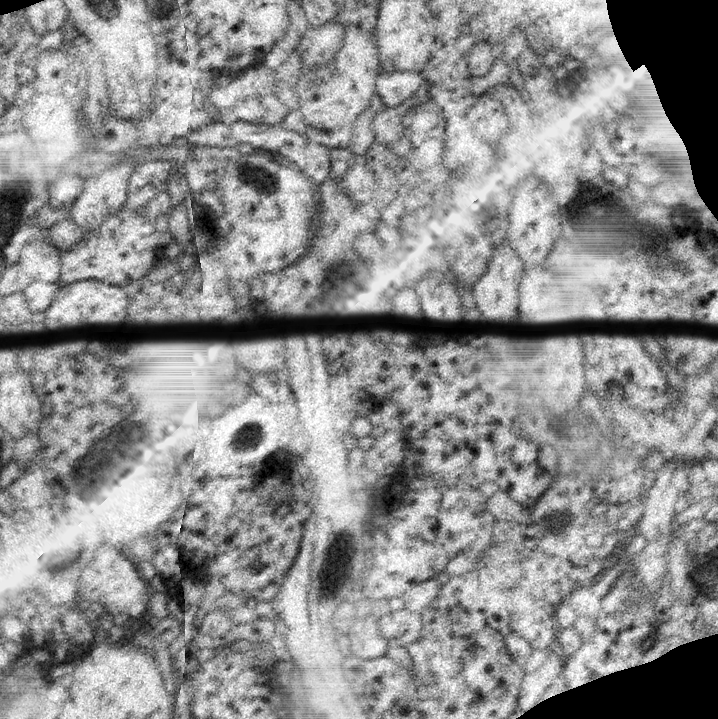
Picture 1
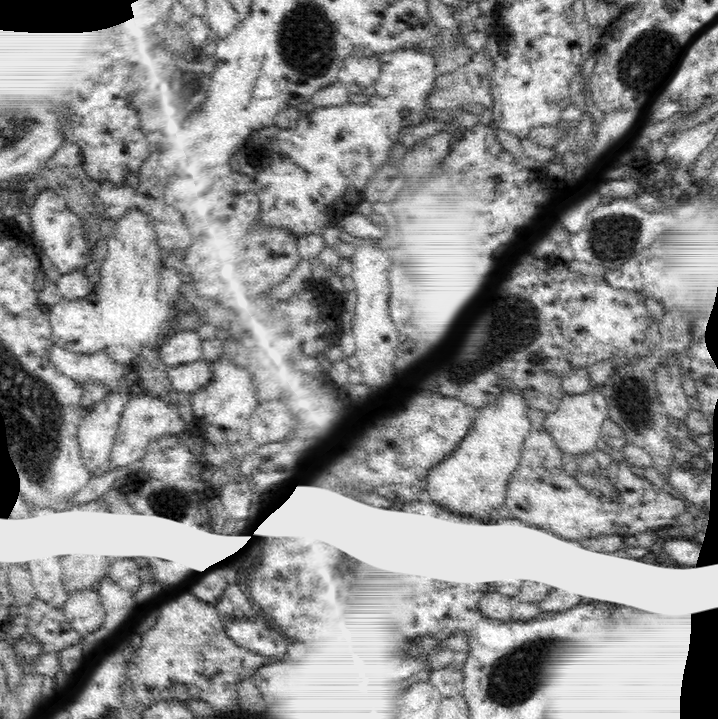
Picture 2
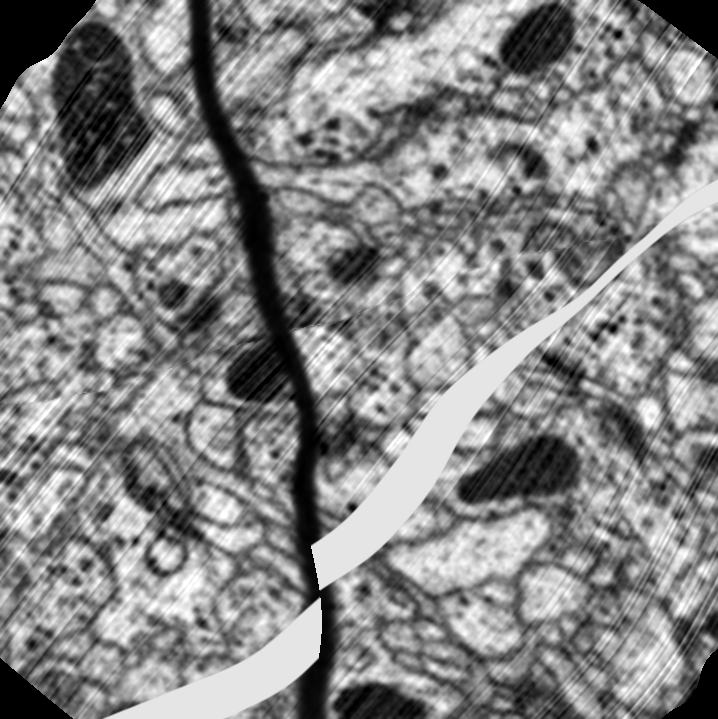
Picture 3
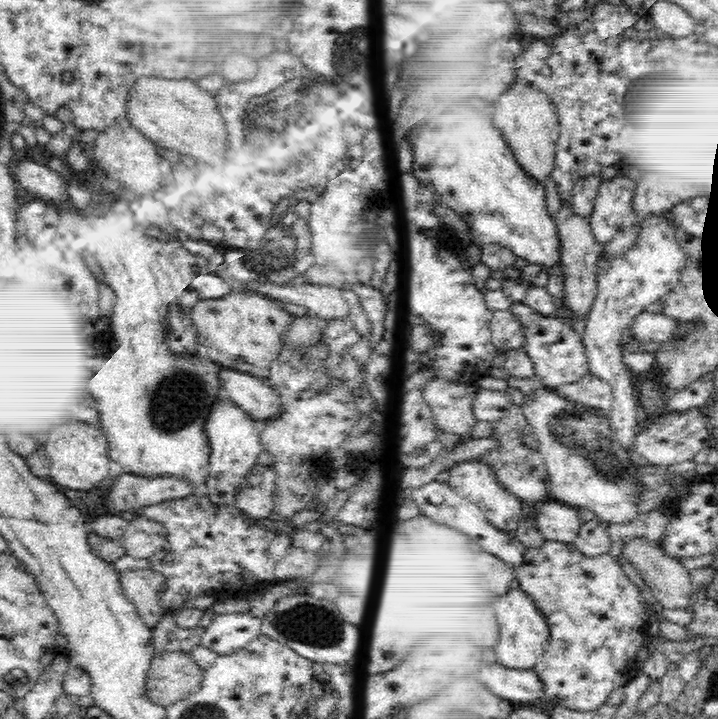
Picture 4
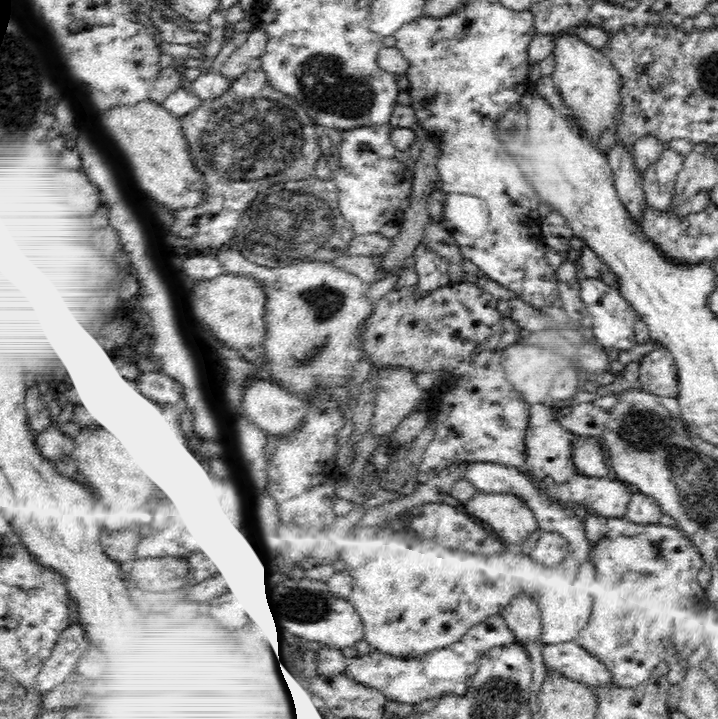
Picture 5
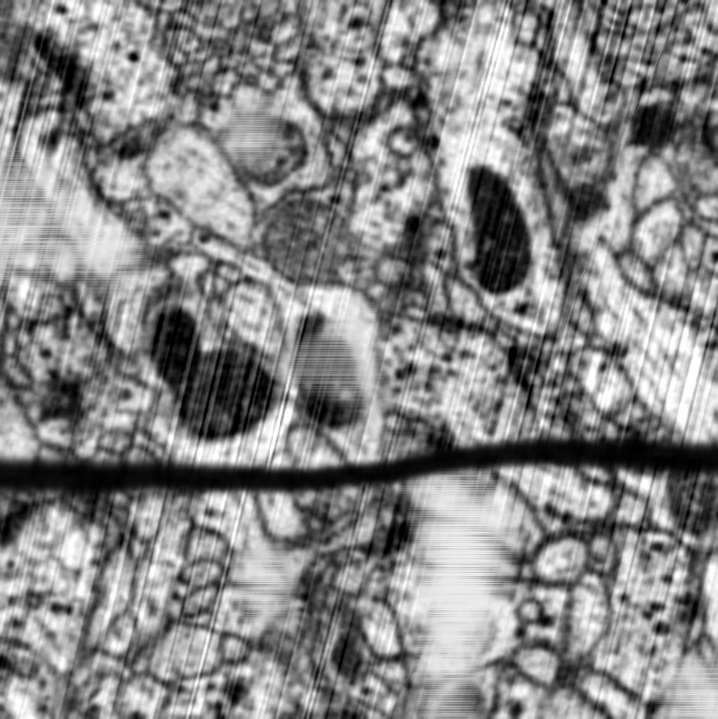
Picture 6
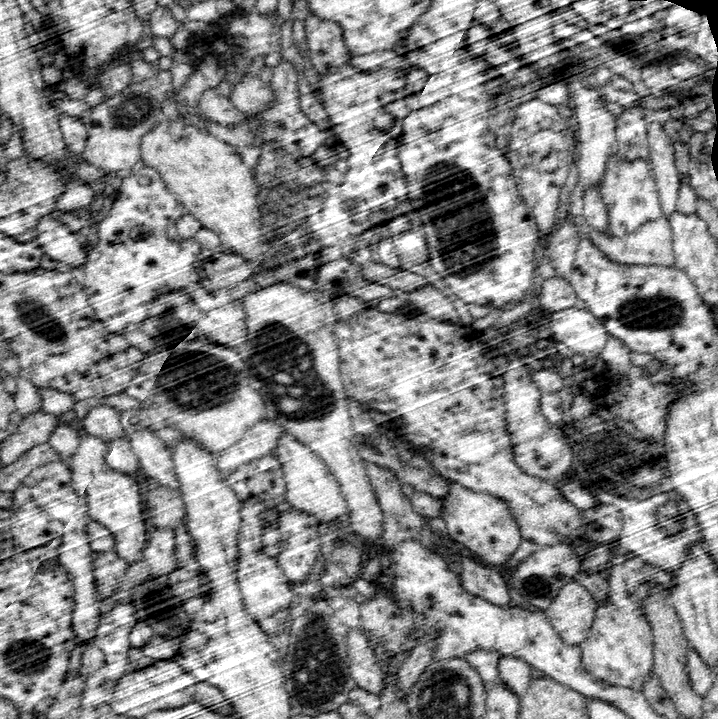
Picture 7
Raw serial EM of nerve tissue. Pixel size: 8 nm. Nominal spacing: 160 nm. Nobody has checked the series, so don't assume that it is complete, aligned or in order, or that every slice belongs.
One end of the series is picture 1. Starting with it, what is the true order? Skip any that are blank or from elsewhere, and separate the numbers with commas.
1, 2, 3, 4, 5, 6, 7

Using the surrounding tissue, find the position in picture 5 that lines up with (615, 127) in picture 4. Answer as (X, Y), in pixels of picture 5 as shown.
(672, 100)

